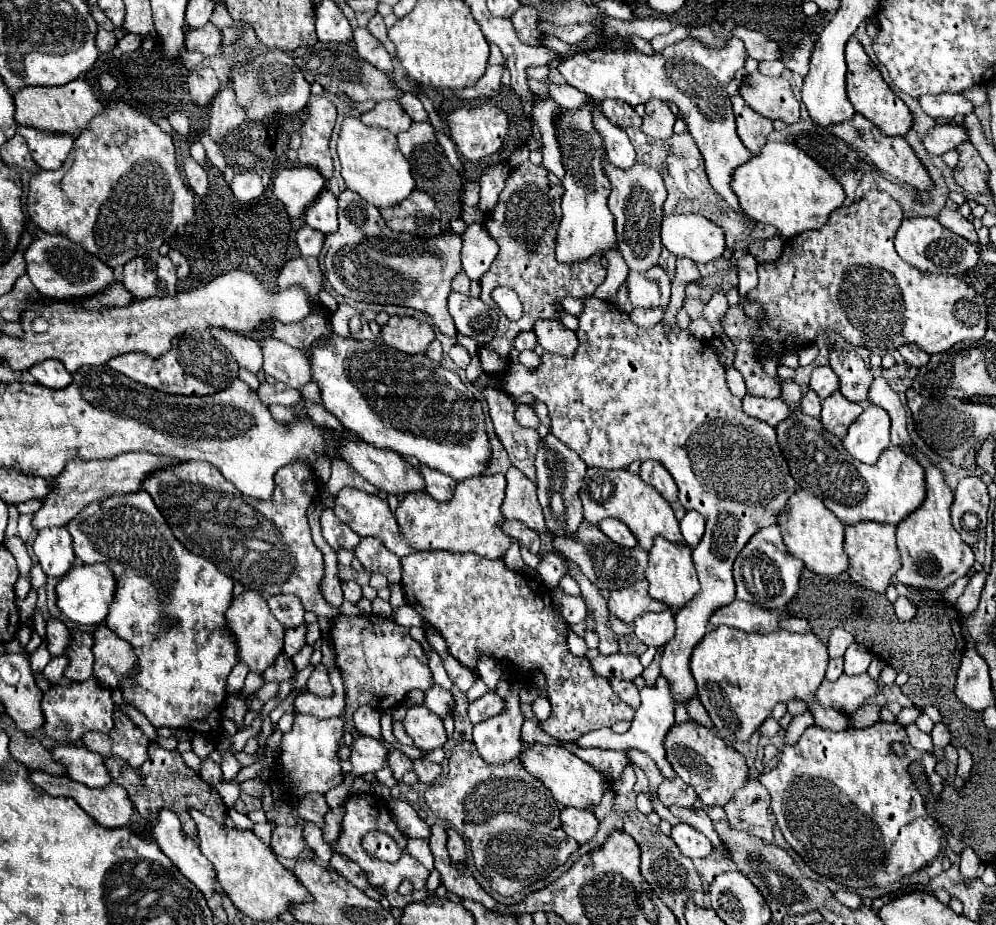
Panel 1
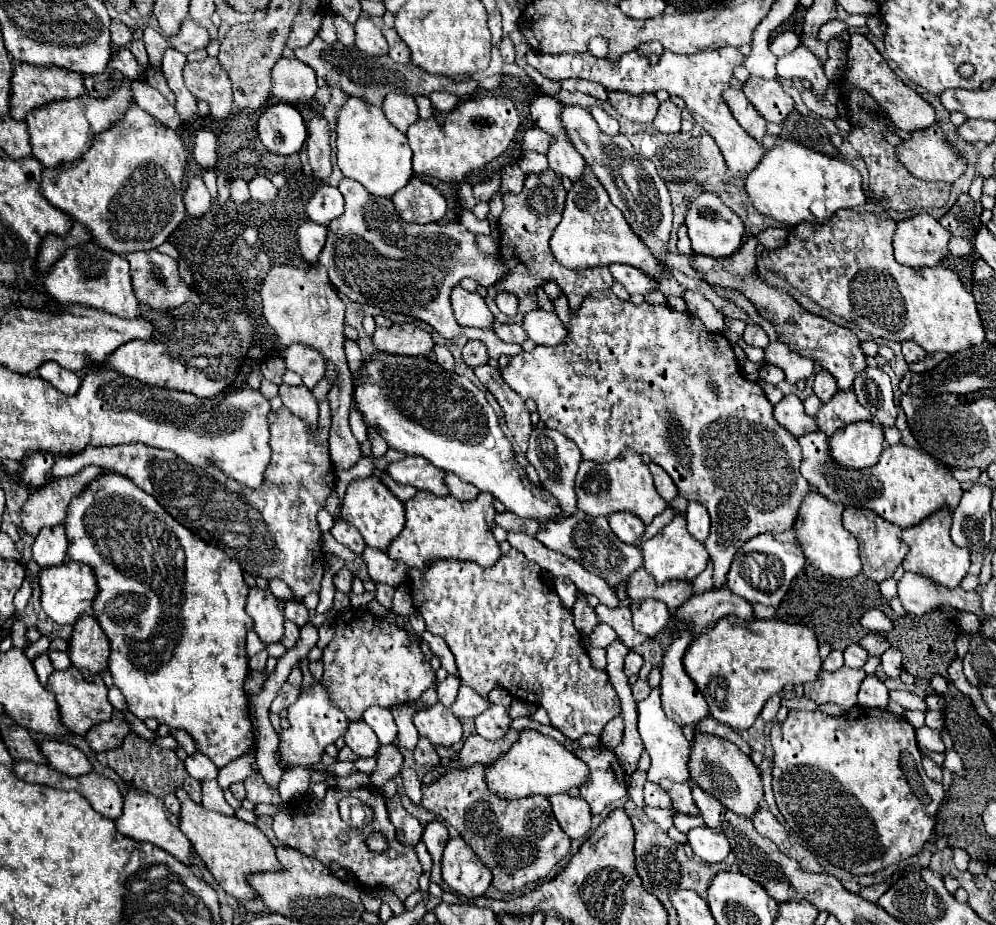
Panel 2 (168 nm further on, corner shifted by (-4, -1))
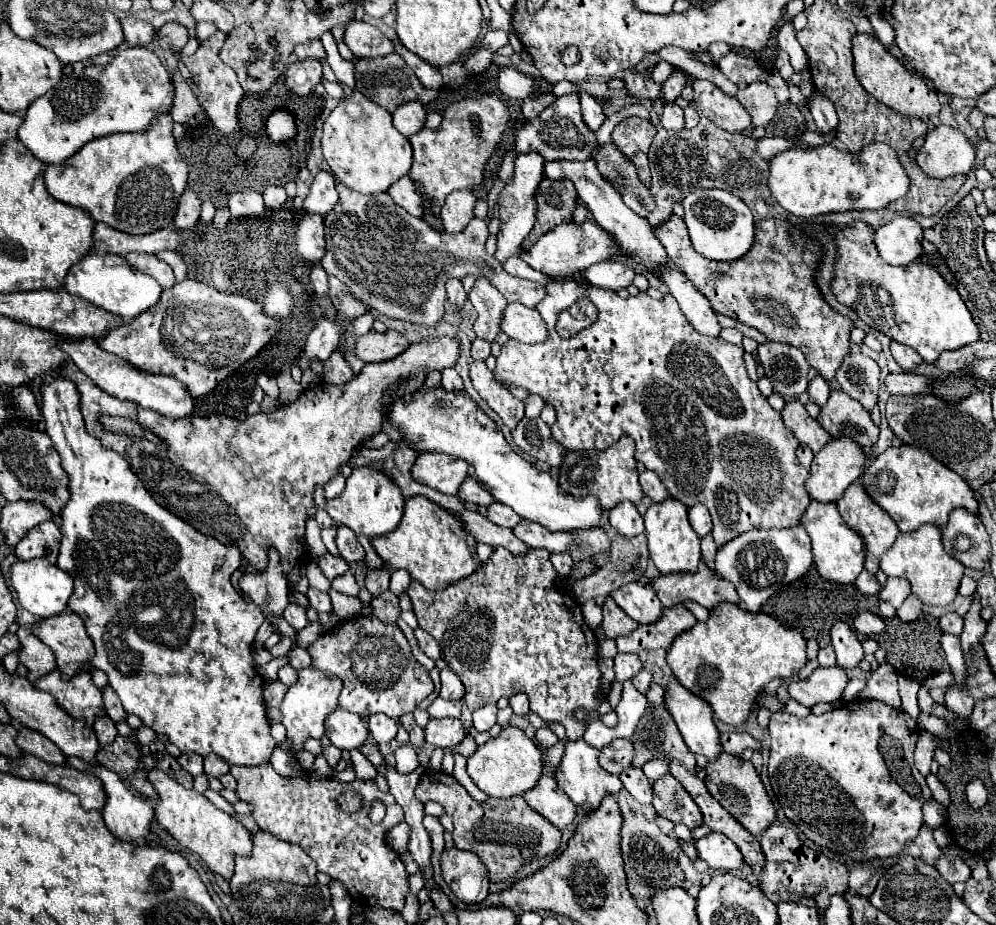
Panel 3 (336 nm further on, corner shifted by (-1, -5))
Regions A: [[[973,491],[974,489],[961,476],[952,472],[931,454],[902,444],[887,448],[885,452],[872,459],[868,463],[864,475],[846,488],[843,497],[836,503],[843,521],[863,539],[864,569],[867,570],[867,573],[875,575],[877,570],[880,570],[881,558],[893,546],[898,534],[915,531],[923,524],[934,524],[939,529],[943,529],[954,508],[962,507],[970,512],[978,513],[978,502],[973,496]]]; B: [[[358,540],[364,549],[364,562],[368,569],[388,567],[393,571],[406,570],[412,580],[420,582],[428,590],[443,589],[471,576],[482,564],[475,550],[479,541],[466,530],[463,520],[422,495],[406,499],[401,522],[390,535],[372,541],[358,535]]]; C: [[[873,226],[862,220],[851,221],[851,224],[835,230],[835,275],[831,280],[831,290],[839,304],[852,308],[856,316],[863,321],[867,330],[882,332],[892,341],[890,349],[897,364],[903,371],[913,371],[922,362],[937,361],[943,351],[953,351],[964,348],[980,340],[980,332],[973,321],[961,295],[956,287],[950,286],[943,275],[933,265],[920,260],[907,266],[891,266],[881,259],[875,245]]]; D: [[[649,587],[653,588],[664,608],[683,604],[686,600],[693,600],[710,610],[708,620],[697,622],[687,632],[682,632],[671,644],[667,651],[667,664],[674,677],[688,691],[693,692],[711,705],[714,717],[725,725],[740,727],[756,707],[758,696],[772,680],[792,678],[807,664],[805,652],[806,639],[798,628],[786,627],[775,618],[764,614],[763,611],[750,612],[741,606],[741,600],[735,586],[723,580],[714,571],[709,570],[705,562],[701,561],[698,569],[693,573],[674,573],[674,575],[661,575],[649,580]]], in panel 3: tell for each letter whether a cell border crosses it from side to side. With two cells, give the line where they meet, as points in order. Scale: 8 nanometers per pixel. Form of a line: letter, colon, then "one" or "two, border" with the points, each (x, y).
A: two, border (860, 479), (859, 483), (863, 490), (894, 522), (900, 532)
B: two, border (372, 541), (371, 543), (376, 554), (386, 566)
C: two, border (892, 341), (908, 345), (923, 360)
D: two, border (740, 606), (730, 602), (719, 602), (710, 610)

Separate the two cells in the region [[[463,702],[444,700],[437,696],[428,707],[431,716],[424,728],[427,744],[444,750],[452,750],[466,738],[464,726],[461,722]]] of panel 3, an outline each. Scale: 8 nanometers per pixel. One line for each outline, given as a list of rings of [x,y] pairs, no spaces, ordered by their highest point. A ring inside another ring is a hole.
[[[437,696],[435,700],[433,700],[432,704],[428,707],[428,713],[431,718],[461,719],[462,705],[462,701],[444,700],[444,698]]]
[[[431,718],[424,728],[427,744],[444,750],[452,750],[466,738],[464,726],[460,719]]]

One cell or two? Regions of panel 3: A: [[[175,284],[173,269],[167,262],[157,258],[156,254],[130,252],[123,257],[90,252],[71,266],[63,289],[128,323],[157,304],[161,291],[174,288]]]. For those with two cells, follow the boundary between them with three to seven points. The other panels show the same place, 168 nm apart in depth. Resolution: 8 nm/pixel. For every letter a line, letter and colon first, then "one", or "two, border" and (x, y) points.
A: two, border (124, 257), (136, 271), (149, 275), (162, 289)

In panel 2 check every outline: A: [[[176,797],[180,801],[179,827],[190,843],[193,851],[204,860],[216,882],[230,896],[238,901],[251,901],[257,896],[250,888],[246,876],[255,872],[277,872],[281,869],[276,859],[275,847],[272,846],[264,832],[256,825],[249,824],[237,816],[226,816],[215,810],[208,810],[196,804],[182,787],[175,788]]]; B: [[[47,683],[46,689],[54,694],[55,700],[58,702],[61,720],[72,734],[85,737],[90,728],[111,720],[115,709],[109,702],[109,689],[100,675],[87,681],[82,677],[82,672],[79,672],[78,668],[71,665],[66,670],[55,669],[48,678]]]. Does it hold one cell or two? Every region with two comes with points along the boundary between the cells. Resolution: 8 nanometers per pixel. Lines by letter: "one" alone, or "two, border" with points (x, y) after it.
A: one
B: one

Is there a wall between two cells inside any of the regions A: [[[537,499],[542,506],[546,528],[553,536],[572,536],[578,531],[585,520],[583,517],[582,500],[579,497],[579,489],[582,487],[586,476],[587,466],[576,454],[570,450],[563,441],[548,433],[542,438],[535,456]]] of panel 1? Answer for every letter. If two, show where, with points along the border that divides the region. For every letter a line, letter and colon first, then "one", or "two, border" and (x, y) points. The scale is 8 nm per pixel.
A: one

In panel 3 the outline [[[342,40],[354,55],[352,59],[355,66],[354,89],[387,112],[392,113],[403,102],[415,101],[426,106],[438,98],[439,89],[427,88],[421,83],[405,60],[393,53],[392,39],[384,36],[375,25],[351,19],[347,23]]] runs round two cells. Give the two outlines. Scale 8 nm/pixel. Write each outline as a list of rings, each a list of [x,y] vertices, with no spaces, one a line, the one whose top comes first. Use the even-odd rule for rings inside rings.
[[[351,19],[342,40],[357,58],[377,58],[393,53],[392,39],[384,36],[375,25],[364,21]]]
[[[395,53],[377,58],[354,57],[352,62],[355,66],[354,89],[389,113],[403,102],[415,101],[426,106],[438,98],[439,89],[427,88],[407,66],[405,60]]]

